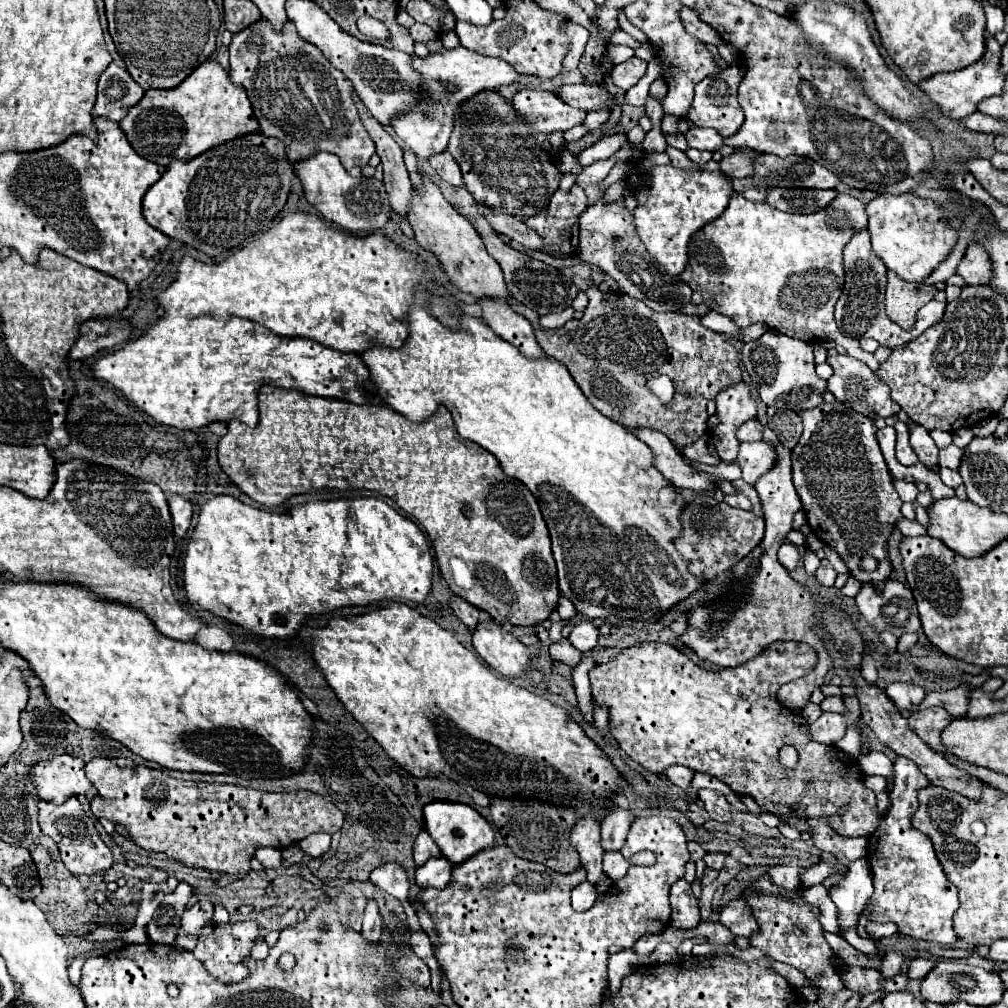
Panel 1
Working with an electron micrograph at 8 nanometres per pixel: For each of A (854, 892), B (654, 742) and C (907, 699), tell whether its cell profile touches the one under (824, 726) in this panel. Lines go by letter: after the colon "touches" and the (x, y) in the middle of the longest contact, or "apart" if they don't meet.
A: apart
B: touches (814, 739)
C: apart

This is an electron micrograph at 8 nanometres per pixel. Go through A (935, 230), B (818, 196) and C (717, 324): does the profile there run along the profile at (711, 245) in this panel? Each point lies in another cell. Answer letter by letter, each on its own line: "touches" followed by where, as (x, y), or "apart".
A: touches (867, 216)
B: touches (798, 212)
C: touches (726, 316)

